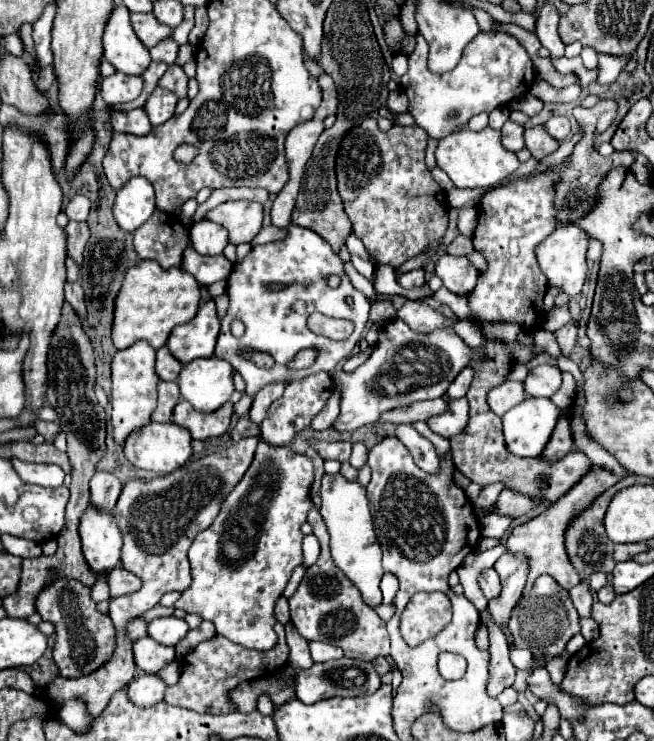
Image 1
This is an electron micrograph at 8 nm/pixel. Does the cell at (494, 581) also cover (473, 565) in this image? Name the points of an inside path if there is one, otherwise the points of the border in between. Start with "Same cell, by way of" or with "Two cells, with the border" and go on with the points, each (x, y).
Two cells, with the border (489, 599), (484, 596), (484, 592), (482, 592), (482, 588), (478, 584), (478, 578), (484, 570), (494, 567)

